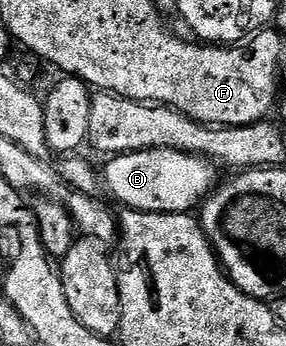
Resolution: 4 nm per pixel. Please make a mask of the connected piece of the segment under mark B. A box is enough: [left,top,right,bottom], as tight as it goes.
[101,148,216,212]

